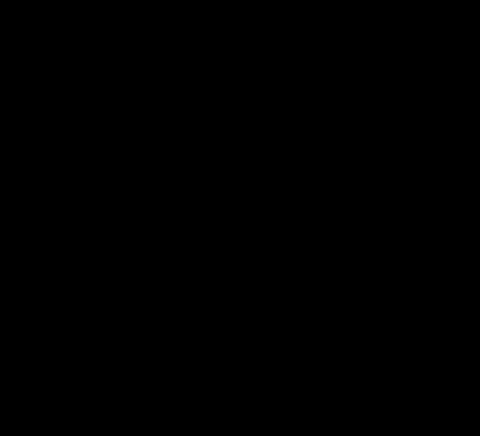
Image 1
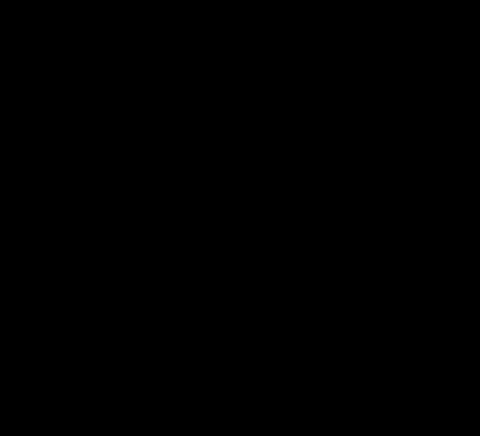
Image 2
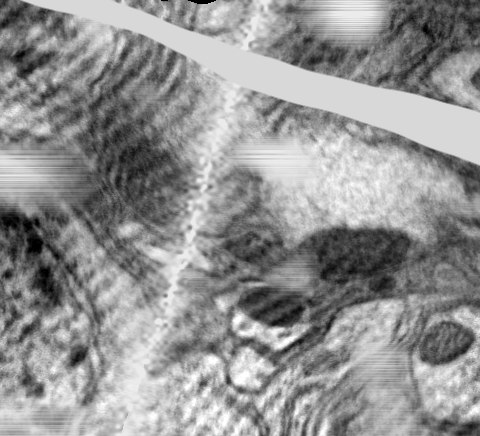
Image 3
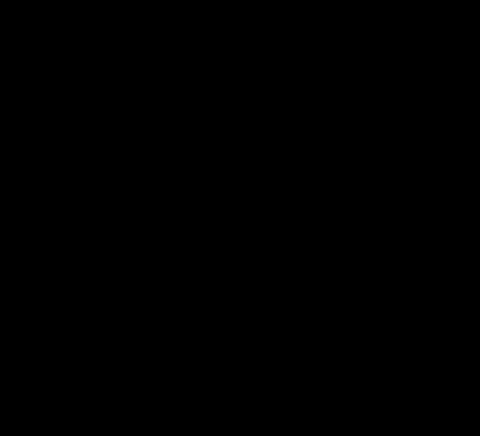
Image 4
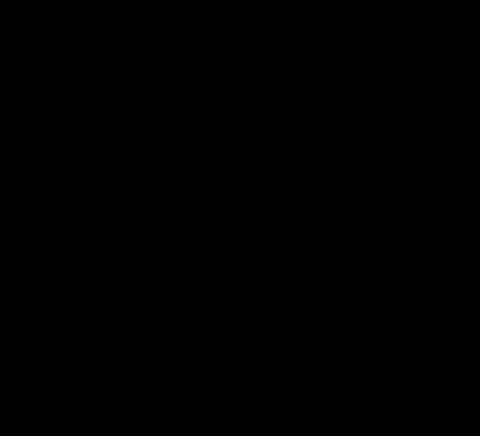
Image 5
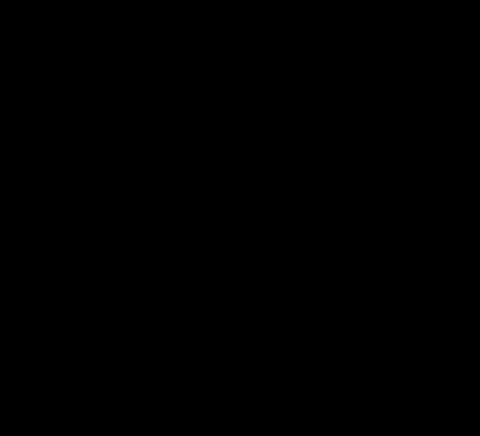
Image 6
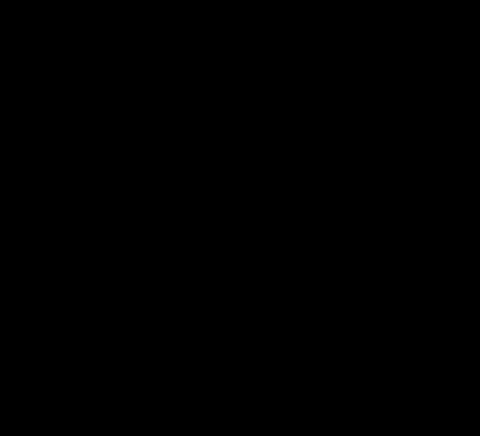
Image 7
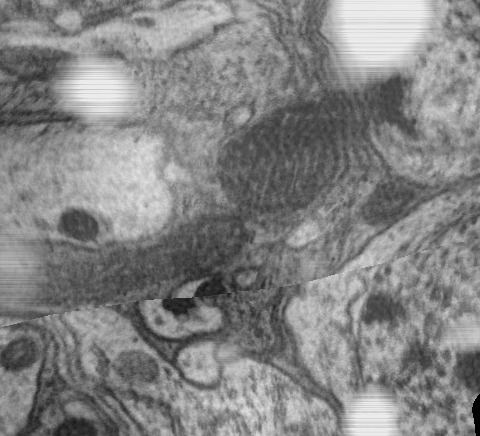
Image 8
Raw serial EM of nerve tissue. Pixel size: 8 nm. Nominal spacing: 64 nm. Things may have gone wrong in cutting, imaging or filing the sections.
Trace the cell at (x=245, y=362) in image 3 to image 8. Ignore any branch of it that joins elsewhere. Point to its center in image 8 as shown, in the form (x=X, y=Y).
(x=198, y=366)

